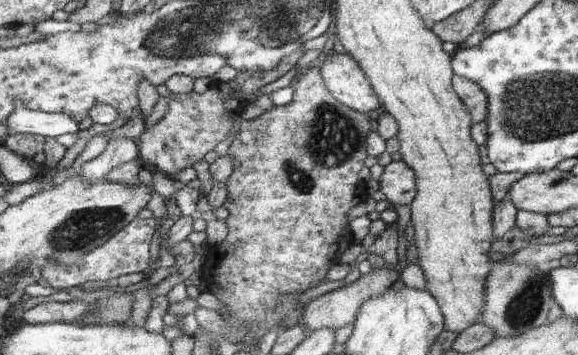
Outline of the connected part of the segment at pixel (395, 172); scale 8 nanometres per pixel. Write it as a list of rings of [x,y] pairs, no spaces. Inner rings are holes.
[[[391,161],[379,179],[381,191],[392,204],[410,204],[417,196],[416,173],[402,161]]]

